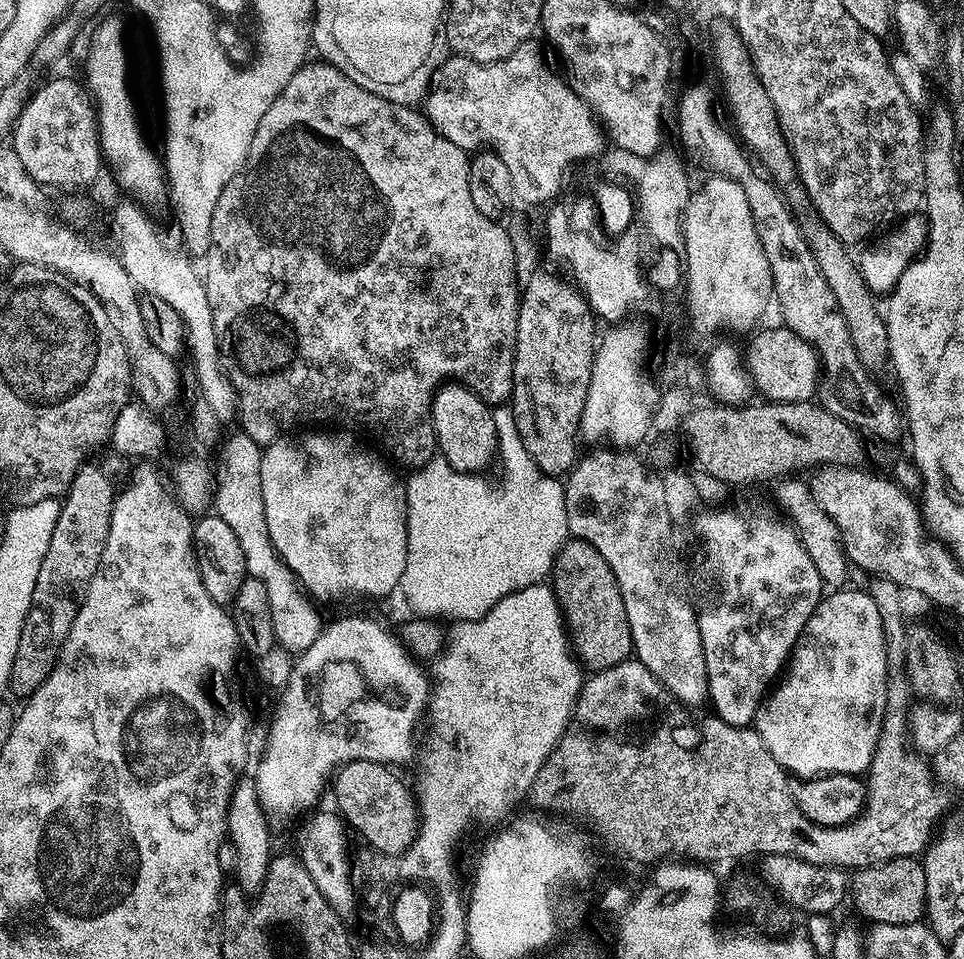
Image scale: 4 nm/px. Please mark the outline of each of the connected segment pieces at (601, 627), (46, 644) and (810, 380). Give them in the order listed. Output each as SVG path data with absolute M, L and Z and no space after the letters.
M569 539L564 549L556 555L550 573L550 587L561 601L570 639L585 669L601 672L610 666L618 666L633 655L630 622L626 618L626 606L622 606L622 590L618 590L618 578L614 578L614 570L606 566L606 558L602 558L602 554L594 550L594 546L590 546L585 540Z
M85 462L74 474L74 482L63 497L58 526L54 526L54 535L50 538L50 550L46 550L46 558L42 558L42 570L38 570L38 582L34 586L32 608L26 614L26 622L22 626L22 634L18 638L18 654L14 658L11 691L27 698L46 682L46 678L54 670L60 659L60 648L66 642L70 630L74 626L74 618L78 618L78 610L88 595L88 587L102 562L102 550L106 550L106 538L110 534L110 514L112 504L116 501L118 492L112 489L112 480L96 464Z
M787 326L764 328L746 347L746 363L752 373L755 391L765 401L798 403L811 401L822 375L822 360L816 348L807 344L801 336L795 336Z

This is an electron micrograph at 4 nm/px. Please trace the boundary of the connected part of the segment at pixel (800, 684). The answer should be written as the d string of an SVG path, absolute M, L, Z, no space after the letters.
M848 586L843 590L829 591L814 610L814 614L808 620L808 625L804 627L804 633L801 634L800 641L793 648L791 657L786 665L786 675L767 693L766 699L761 703L760 708L756 712L756 719L754 721L756 733L762 738L762 742L766 742L766 750L770 750L770 754L774 754L777 762L784 767L784 771L793 777L860 776L867 773L870 762L874 758L874 750L878 746L878 738L880 737L885 714L886 642L884 641L882 618L878 614L878 606L874 606L874 598L871 591L868 590L855 592L852 586Z

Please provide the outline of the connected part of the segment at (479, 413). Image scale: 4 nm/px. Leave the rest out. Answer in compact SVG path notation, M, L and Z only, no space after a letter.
M448 382L437 388L436 395L432 397L432 425L436 431L439 455L450 462L454 470L480 474L491 460L493 463L498 449L492 414L493 409L489 405L459 382Z

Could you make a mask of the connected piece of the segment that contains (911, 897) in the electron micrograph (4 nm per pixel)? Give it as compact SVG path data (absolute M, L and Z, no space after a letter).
M903 856L876 864L873 868L859 869L850 880L850 896L856 899L856 908L872 924L918 924L925 919L928 895L924 865L915 856Z

